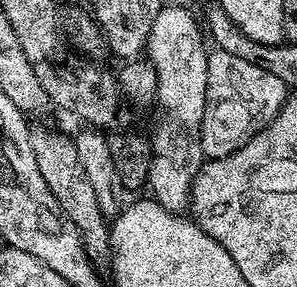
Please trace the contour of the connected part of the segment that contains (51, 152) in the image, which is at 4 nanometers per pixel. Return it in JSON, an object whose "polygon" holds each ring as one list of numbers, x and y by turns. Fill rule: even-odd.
{"polygon":[[35,128,31,132,30,142,32,155,36,155,36,167,40,167,40,175,44,175,48,191,52,191,56,203,60,203,62,214,80,231,90,260,95,266,105,266,110,260,110,225,100,211,100,203,96,203,96,190,92,188,92,183,86,181,86,172,80,155,76,155,73,136,65,137,54,129]]}

